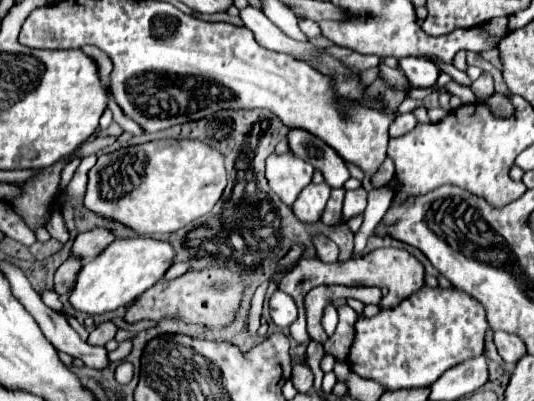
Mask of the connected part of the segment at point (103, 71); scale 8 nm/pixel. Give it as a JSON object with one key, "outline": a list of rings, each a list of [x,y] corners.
{"outline":[[[83,46],[82,50],[95,62],[97,62],[97,66],[99,68],[99,77],[103,84],[108,85],[109,83],[109,75],[113,69],[113,64],[109,57],[101,51],[99,48],[95,46]]]}

